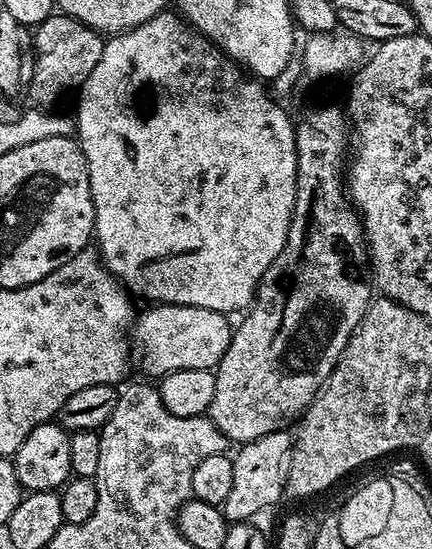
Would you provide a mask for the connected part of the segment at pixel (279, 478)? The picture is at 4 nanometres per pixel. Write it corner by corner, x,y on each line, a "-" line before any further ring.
285,431
268,433
251,443
240,446
236,450
237,453
232,454
235,479
231,487
231,495
227,495
223,506
226,521
248,522
256,513
261,513
264,509
271,508
277,500
282,500
293,458
294,438
290,434
288,437
287,434
288,432

